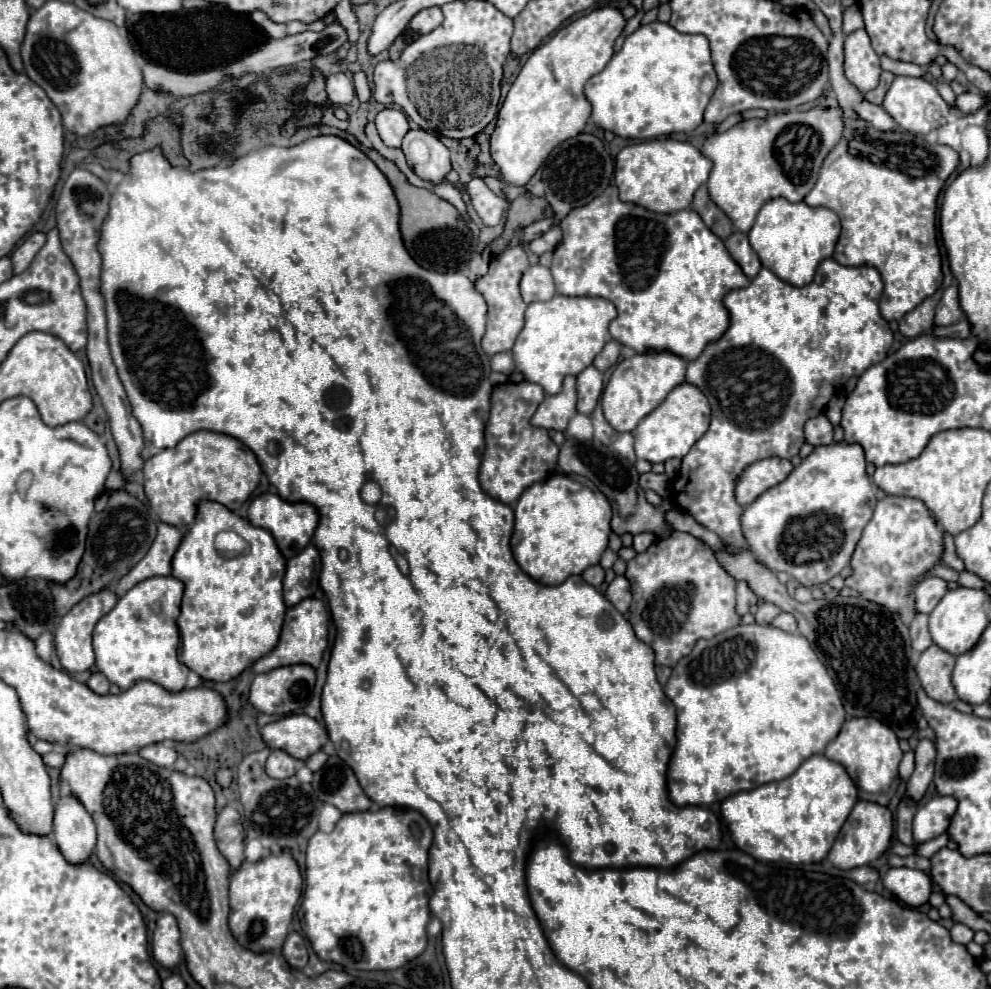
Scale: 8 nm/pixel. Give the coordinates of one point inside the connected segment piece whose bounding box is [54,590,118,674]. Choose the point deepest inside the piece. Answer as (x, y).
(73, 638)

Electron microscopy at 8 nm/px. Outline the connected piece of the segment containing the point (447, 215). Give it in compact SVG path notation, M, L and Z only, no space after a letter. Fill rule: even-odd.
M374 148L366 150L370 160L384 172L388 182L394 188L394 194L400 204L400 232L402 232L402 242L408 250L408 254L426 270L436 270L436 272L456 272L462 270L472 254L472 232L460 218L458 210L438 198L434 192L426 188L416 188L412 186L406 176L398 170L398 166L384 156L380 156Z

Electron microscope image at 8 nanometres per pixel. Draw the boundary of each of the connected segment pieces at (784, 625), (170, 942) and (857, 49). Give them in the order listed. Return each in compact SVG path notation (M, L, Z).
M786 612L778 614L778 616L776 616L776 618L770 622L770 626L774 626L774 628L780 628L780 630L784 630L784 632L790 632L790 634L796 634L796 632L798 632L794 616L790 616L790 614L786 614Z
M160 914L160 918L156 920L156 930L152 934L152 954L156 962L166 968L174 968L180 962L180 932L172 914Z
M864 30L846 36L844 42L844 74L864 94L878 86L880 58L874 52L870 38Z

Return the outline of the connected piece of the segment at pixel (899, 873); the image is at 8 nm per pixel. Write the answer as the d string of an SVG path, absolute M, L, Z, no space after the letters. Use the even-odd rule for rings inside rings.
M890 868L884 876L884 886L898 896L904 904L916 908L928 902L932 892L932 882L928 874L912 868Z

